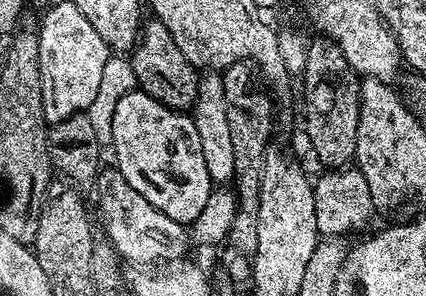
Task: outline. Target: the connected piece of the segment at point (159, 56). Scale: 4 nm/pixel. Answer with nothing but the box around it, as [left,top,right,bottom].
[130,17,201,113]

